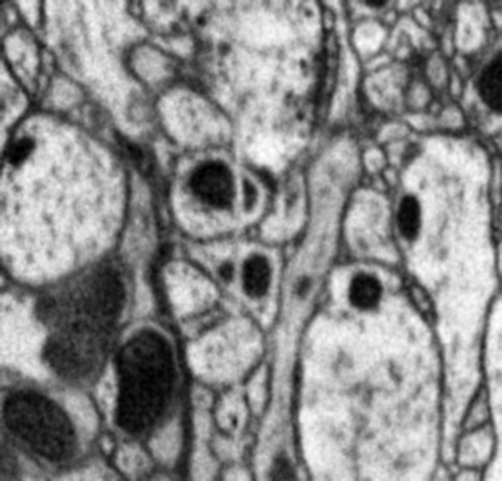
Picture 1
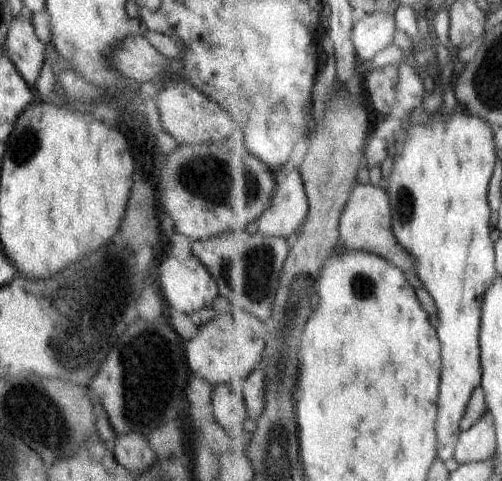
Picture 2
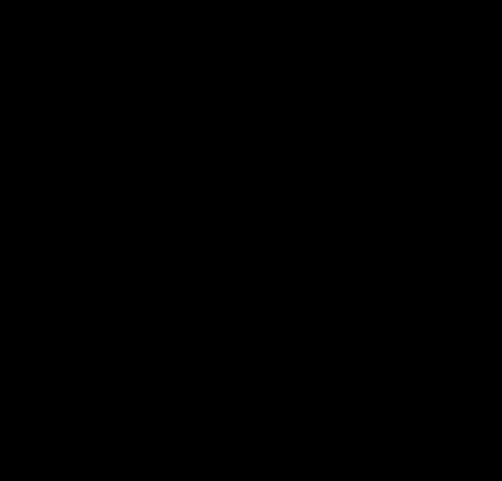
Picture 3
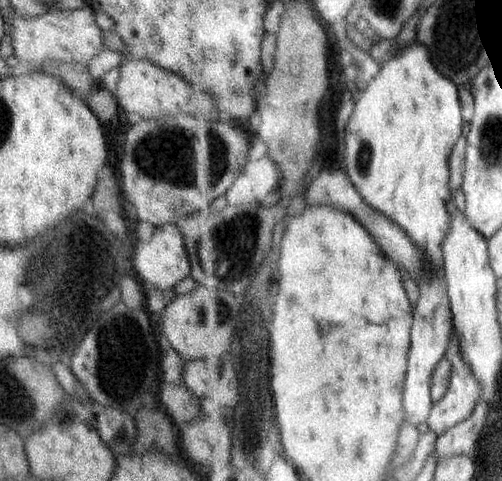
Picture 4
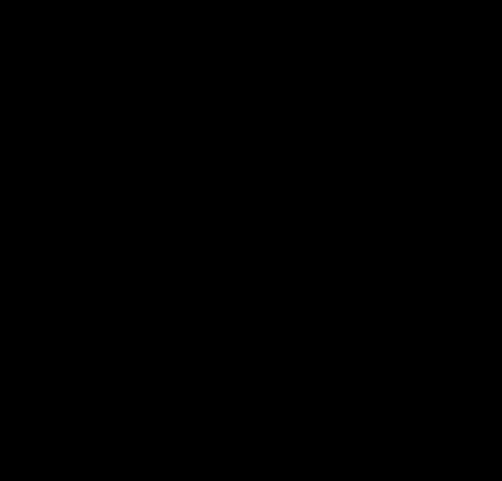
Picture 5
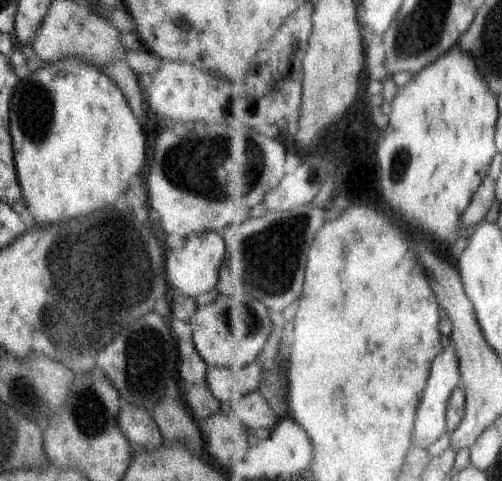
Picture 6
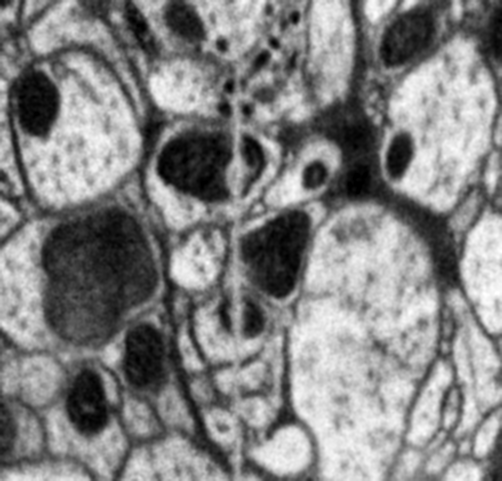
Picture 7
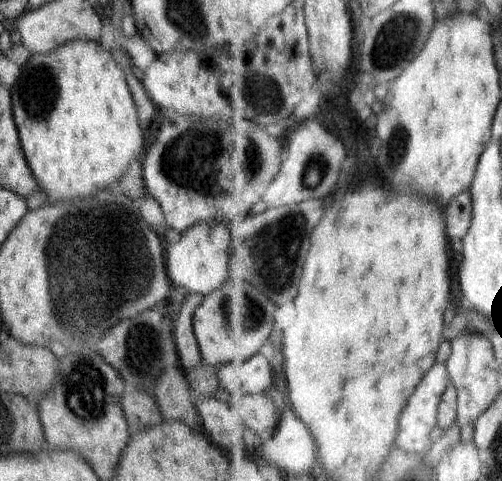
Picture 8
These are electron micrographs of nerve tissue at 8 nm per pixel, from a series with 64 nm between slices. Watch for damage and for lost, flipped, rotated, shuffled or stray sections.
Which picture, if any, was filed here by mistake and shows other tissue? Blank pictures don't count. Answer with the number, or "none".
none

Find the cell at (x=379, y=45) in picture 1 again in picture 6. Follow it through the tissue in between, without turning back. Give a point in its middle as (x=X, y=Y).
(x=381, y=5)

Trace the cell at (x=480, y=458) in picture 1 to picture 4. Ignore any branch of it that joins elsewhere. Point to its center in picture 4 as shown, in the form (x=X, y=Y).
(x=459, y=406)

